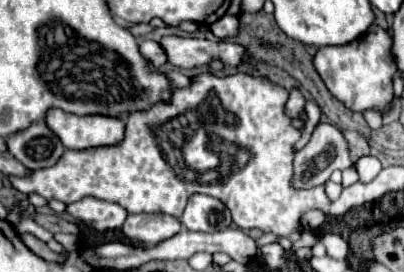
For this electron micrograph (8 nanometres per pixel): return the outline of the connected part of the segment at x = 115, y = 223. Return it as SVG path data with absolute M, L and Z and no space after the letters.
M85 197L67 207L67 213L85 225L97 223L97 231L119 229L127 217L127 211L117 203L101 201L95 197Z

